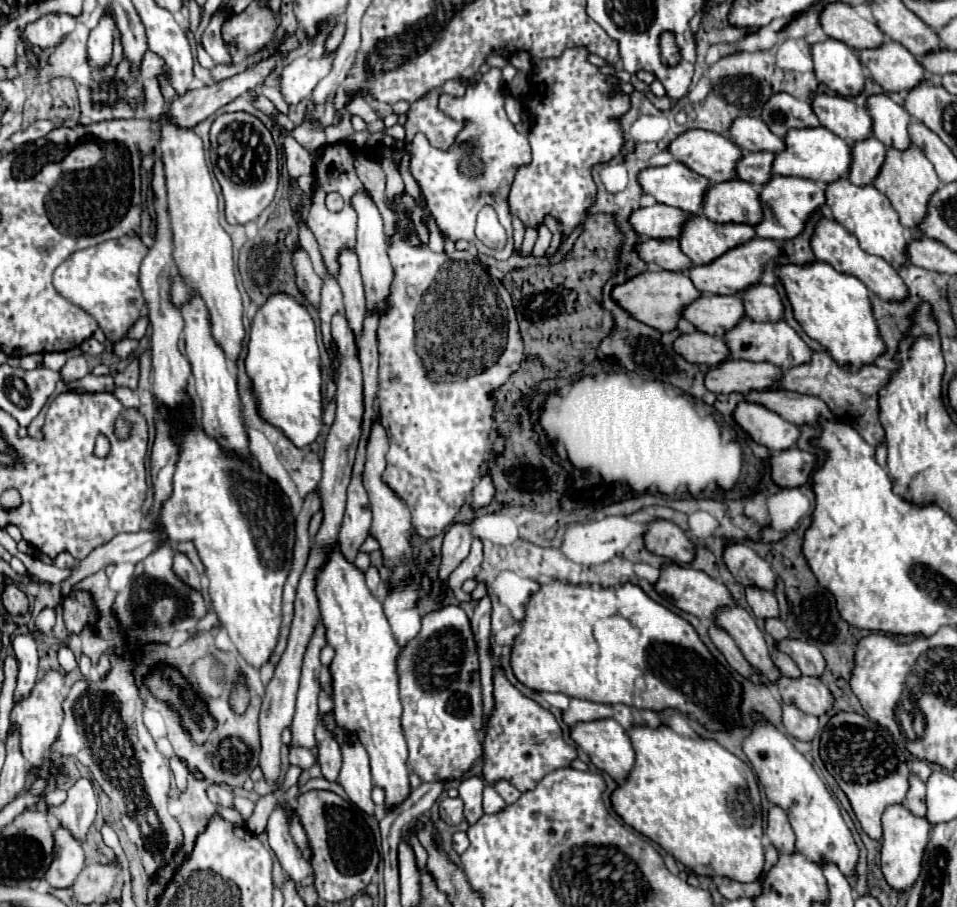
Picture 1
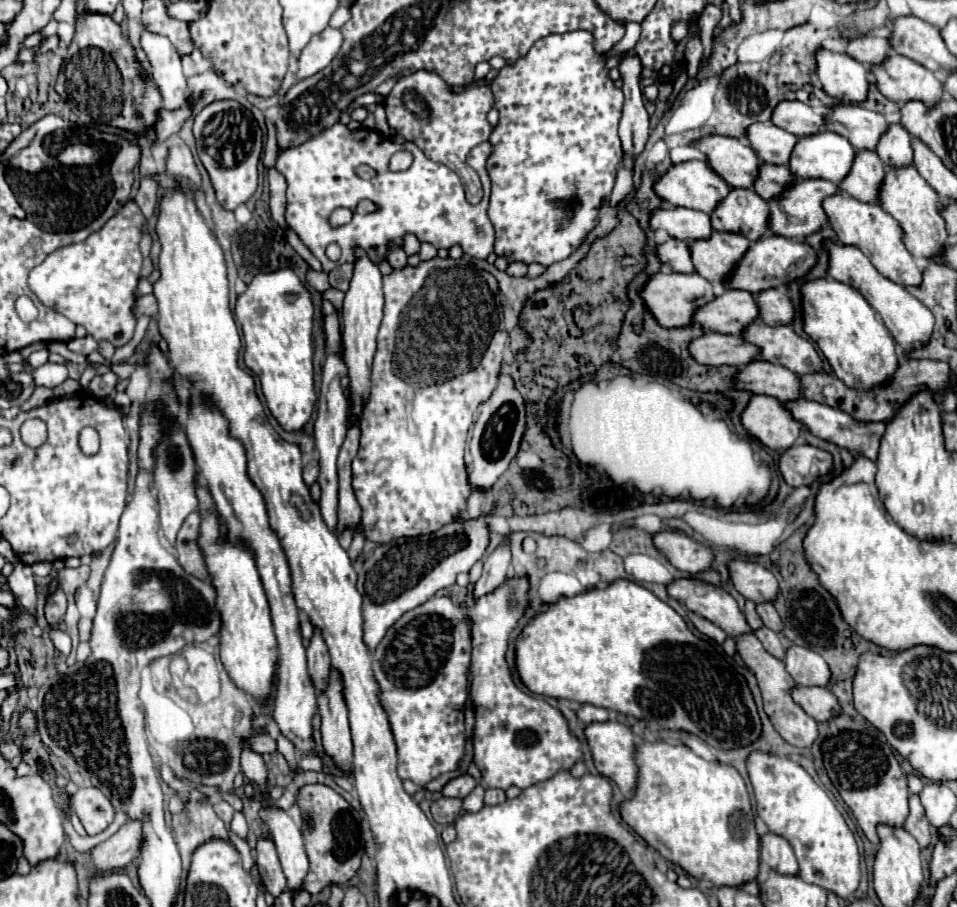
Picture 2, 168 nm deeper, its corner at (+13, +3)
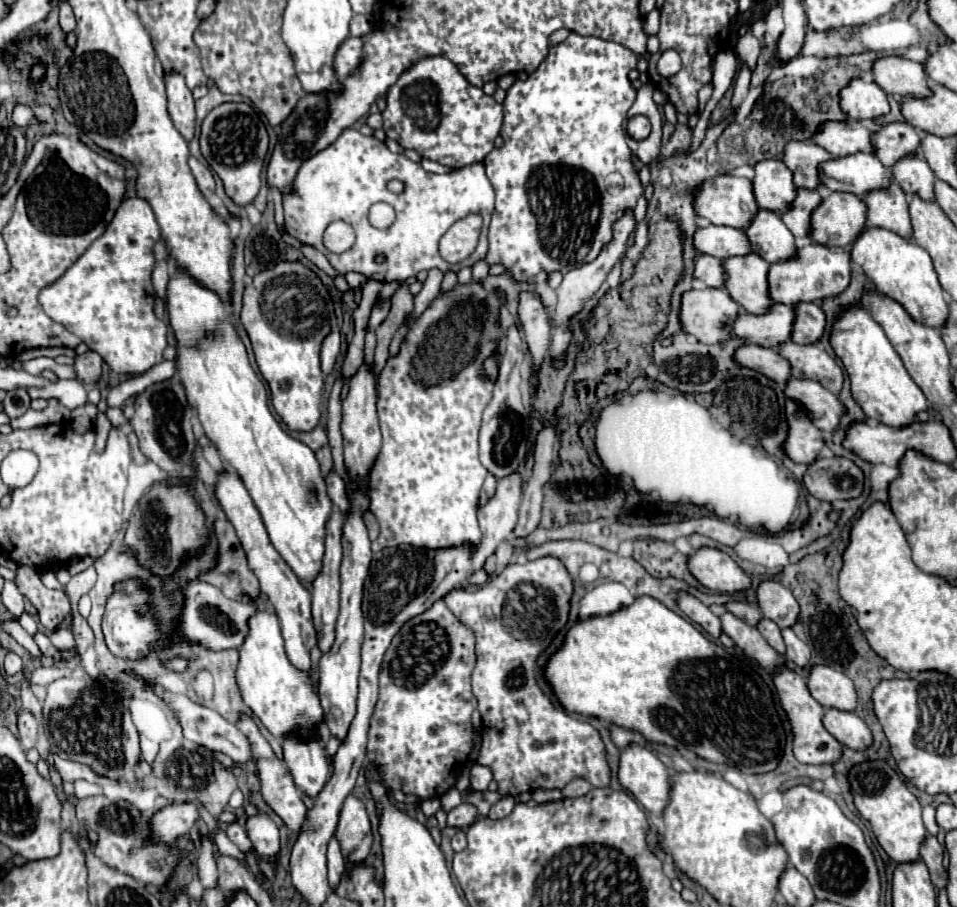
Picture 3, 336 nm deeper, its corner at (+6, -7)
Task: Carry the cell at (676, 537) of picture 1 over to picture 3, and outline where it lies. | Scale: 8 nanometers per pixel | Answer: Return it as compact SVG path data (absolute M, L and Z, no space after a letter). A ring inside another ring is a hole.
M699 549L695 557L689 557L689 571L713 591L735 593L751 587L751 577L719 549Z

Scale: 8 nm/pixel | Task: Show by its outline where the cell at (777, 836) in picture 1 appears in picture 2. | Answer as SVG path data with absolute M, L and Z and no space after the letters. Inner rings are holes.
M774 833L760 837L760 859L778 873L798 873L798 863L790 843Z

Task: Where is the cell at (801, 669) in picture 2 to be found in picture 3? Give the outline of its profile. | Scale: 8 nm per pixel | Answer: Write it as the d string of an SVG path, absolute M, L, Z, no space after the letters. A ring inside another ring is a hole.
M815 665L809 671L807 685L811 695L827 709L853 711L857 707L857 691L853 681L827 665Z

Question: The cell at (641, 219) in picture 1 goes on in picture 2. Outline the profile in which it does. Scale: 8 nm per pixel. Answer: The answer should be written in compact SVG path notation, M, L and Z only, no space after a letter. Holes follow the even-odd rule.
M660 207L650 213L650 229L664 229L670 237L680 241L708 239L712 233L710 215L686 207Z

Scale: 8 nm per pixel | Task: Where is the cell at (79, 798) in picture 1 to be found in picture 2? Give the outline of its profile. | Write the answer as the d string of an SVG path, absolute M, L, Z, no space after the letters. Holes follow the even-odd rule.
M80 787L78 793L72 797L72 809L82 821L88 835L104 831L114 819L110 801L96 787Z

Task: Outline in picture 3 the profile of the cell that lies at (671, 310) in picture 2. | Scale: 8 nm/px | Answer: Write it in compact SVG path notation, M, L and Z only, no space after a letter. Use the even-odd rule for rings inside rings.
M727 289L687 291L681 301L683 329L695 335L701 343L715 345L731 337L731 325L739 315L739 305Z

